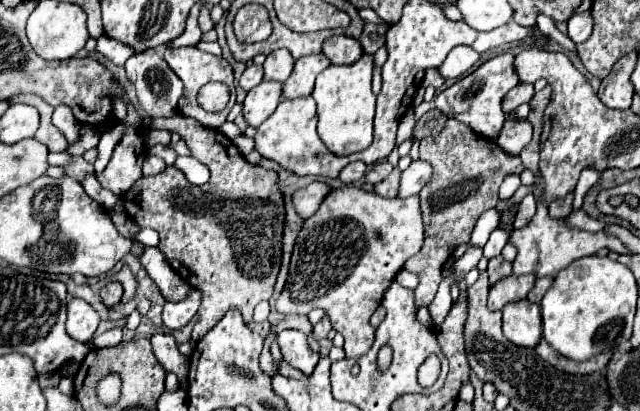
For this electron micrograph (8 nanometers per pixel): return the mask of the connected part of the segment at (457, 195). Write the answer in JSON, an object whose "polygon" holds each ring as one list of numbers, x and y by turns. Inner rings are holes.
{"polygon":[[449,118,443,132,439,136,429,136,421,140,419,158,433,166,431,180,423,186,421,198,421,214,425,224,425,242,419,254,411,256,405,262,405,270,419,276,421,284,415,290,417,306,429,306,437,294,441,282,443,262,453,254,459,244,467,244,471,238,471,230,475,228,479,216,485,210,497,206,499,186,505,176,521,174,523,162,519,156,511,156,503,152,495,142,475,134,469,126]]}

